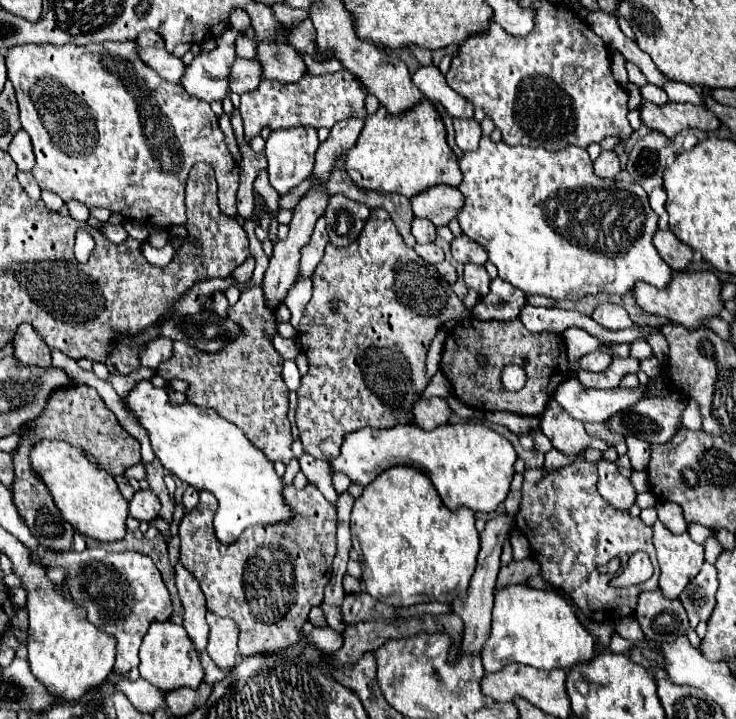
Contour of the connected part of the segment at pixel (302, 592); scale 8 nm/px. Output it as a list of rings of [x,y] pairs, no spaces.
[[[311,483],[305,489],[295,489],[293,485],[285,487],[285,499],[295,507],[295,519],[291,523],[247,527],[243,535],[231,545],[221,545],[213,535],[211,519],[217,511],[217,503],[209,491],[201,491],[199,505],[179,523],[181,563],[199,579],[199,585],[207,599],[207,609],[219,617],[229,617],[239,625],[241,655],[257,655],[261,651],[277,653],[285,647],[295,645],[311,607],[321,605],[323,587],[331,579],[337,525],[335,507],[321,495],[317,487],[311,487]]]

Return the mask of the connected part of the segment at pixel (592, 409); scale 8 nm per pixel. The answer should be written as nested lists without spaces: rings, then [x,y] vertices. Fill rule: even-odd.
[[[567,379],[557,387],[557,403],[579,421],[601,423],[647,397],[647,385],[635,389],[587,389],[577,379]]]

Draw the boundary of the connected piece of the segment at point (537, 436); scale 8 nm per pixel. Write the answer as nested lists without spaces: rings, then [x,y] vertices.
[[[533,431],[531,435],[533,435],[533,439],[535,439],[535,449],[537,449],[537,451],[547,453],[547,451],[553,449],[553,443],[551,443],[551,441],[541,433],[541,431]]]

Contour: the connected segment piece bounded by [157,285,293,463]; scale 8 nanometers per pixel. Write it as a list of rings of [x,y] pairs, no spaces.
[[[255,285],[241,293],[241,299],[227,309],[227,317],[241,327],[241,333],[235,339],[227,341],[217,353],[183,347],[181,341],[175,341],[173,355],[157,367],[157,375],[167,381],[185,381],[185,397],[189,403],[215,409],[231,423],[237,423],[237,427],[243,427],[247,437],[273,461],[289,463],[293,459],[293,437],[287,419],[289,389],[281,375],[283,357],[271,341],[277,335],[277,313],[267,307],[263,287]]]

